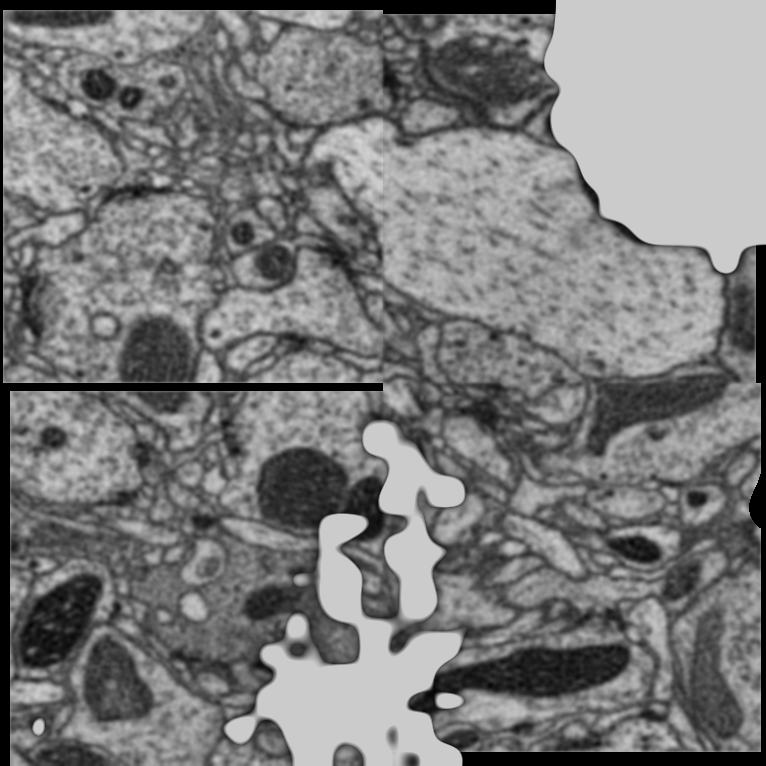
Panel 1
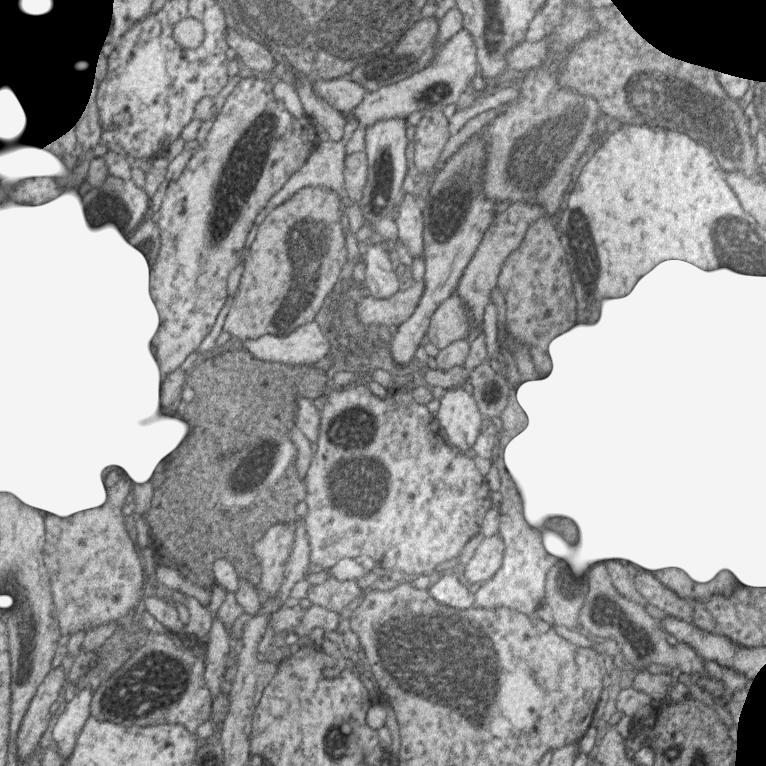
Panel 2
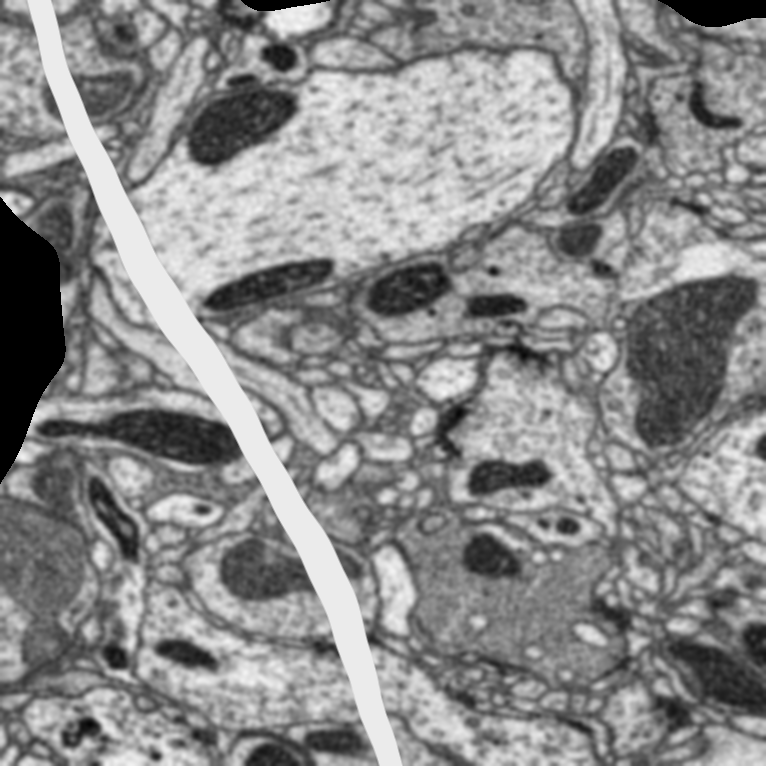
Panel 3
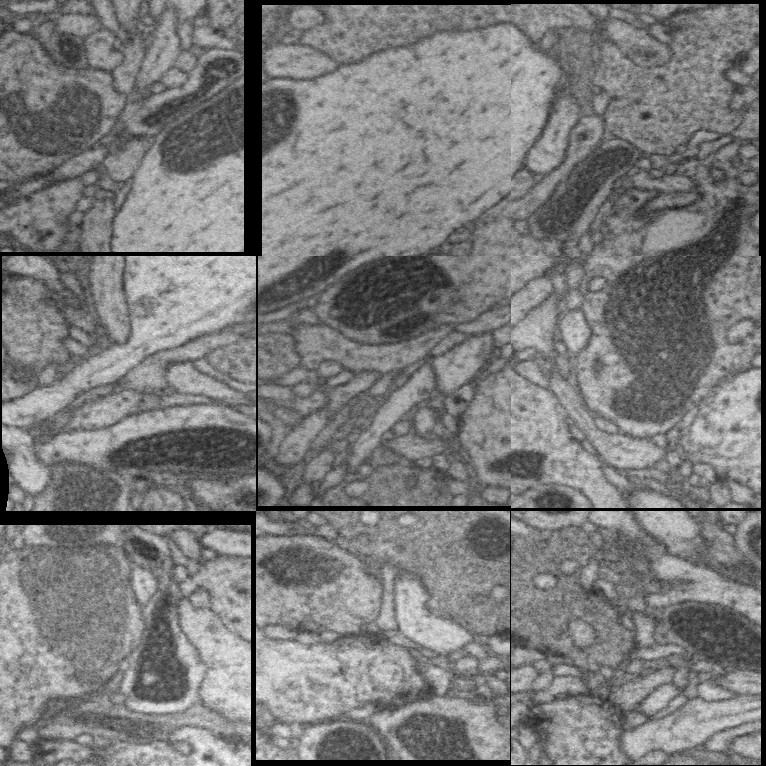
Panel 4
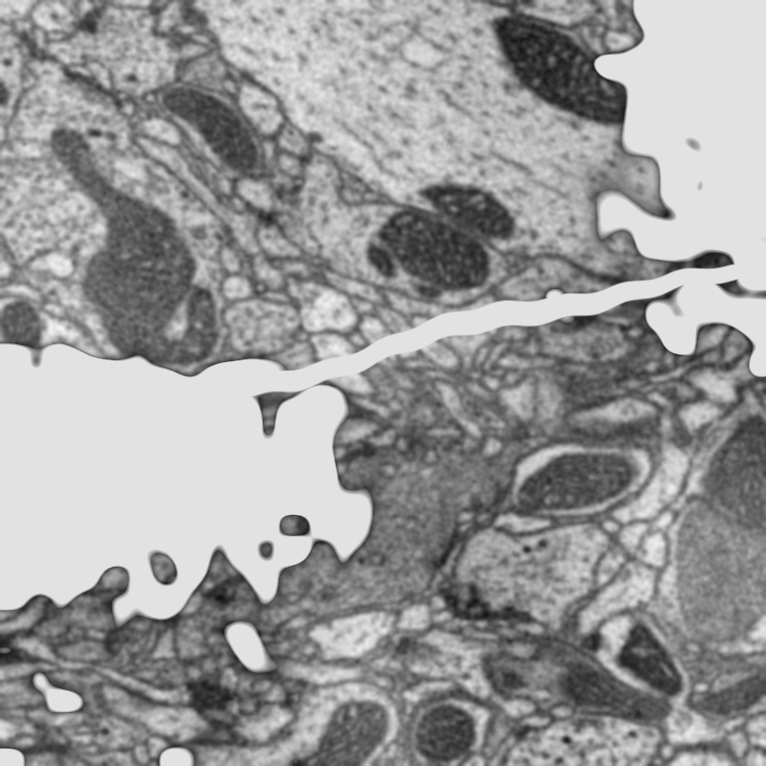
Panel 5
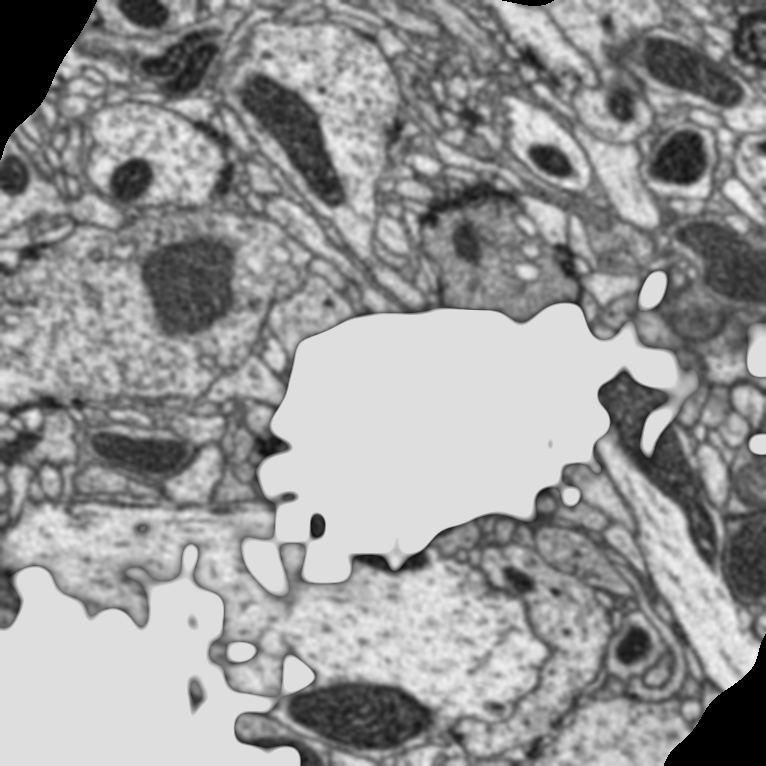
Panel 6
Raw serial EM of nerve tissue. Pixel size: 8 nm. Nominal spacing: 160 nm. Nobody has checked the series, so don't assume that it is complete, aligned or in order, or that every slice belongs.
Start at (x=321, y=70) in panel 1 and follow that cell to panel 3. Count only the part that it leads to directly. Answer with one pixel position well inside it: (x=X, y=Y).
(x=470, y=15)

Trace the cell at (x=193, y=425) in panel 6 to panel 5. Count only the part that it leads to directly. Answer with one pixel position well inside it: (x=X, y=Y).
(x=414, y=253)

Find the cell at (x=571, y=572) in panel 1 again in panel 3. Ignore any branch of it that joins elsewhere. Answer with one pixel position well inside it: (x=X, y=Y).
(x=329, y=474)

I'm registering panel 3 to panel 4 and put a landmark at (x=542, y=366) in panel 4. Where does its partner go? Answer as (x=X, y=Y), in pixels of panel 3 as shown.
(x=561, y=379)

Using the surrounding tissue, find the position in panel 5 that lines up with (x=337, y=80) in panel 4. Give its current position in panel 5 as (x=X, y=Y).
(x=488, y=30)

